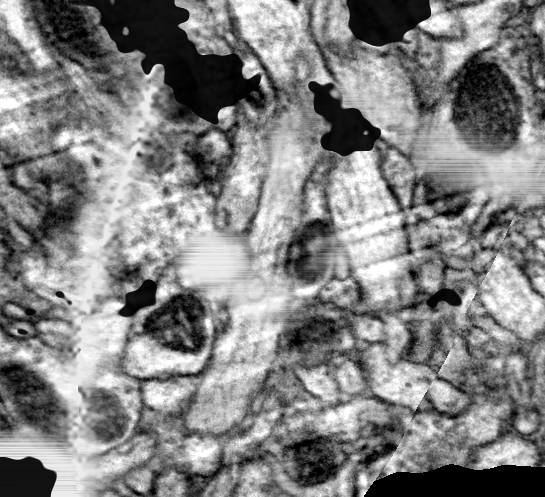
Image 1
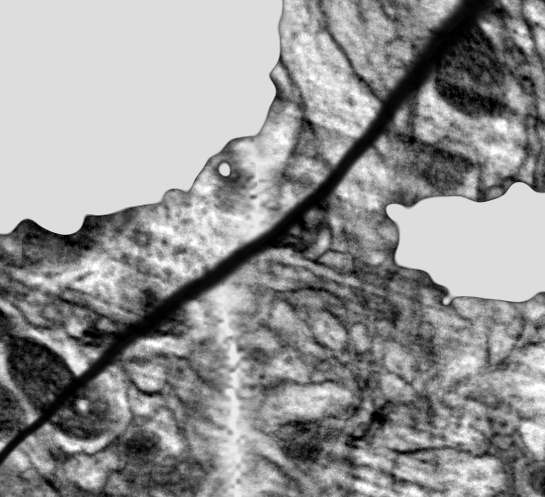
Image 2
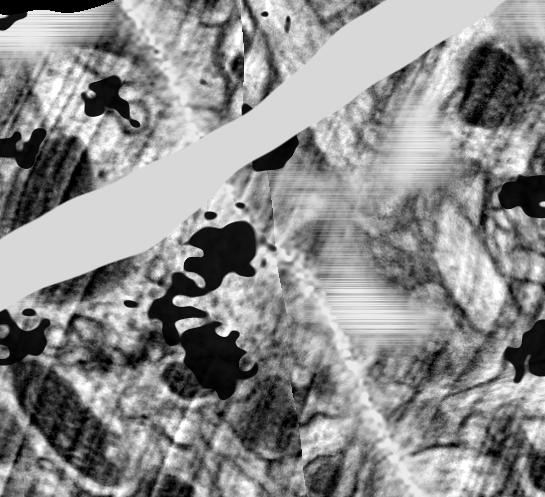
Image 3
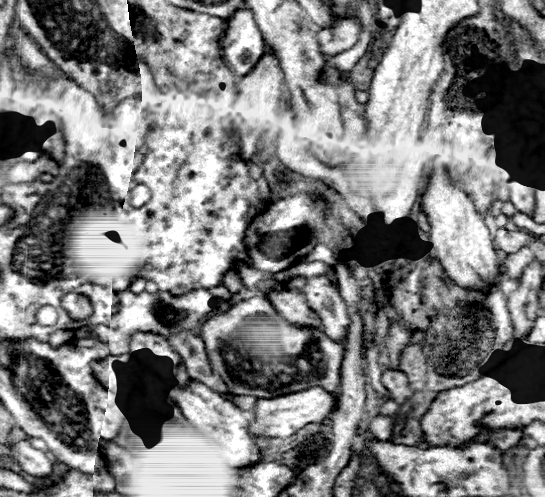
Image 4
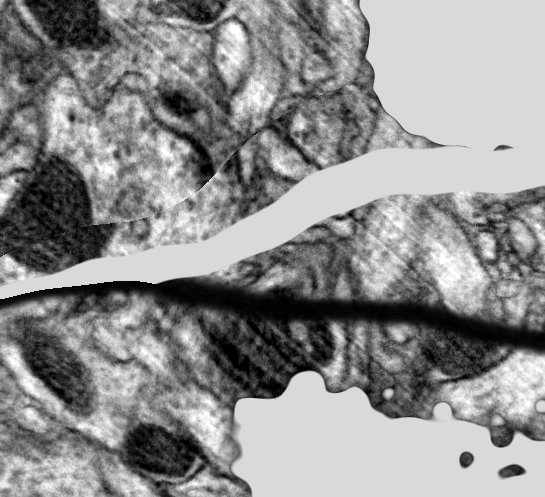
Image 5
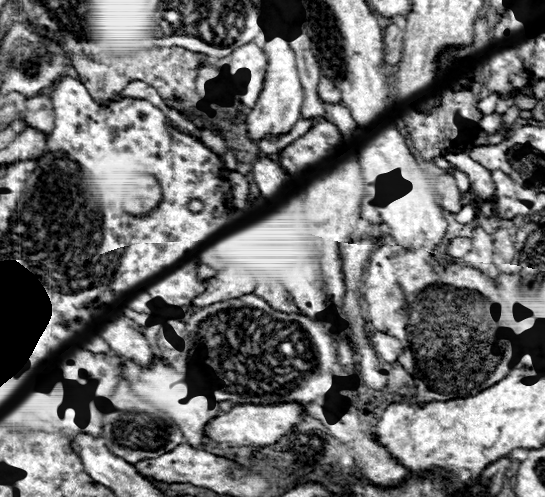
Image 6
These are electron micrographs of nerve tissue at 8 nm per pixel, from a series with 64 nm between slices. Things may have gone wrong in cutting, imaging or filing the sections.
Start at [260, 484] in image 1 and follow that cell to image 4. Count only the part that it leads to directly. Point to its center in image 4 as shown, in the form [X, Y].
[214, 416]

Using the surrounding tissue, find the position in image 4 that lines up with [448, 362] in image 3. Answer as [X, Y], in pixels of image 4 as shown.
[449, 346]

